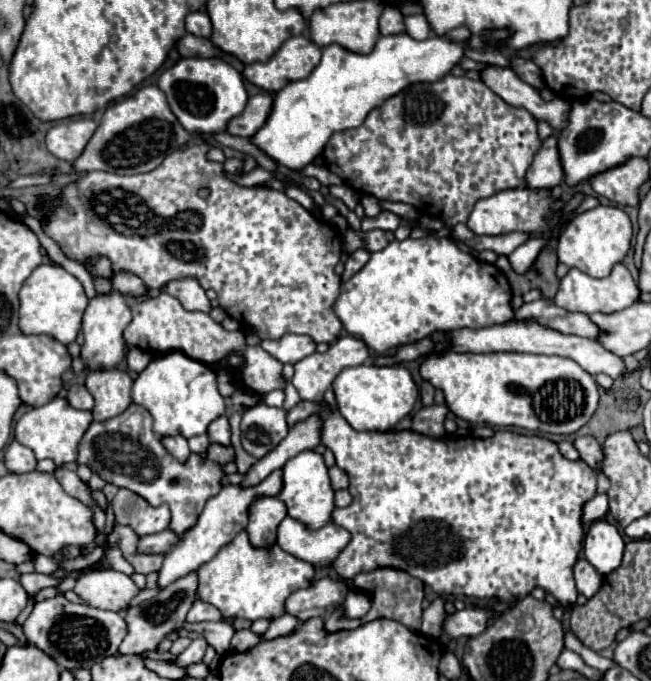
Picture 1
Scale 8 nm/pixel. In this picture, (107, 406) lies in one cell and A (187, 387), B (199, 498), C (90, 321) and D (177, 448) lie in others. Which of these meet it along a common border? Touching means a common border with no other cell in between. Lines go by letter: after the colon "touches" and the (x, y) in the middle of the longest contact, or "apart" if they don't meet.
A: touches (131, 391)
B: touches (105, 420)
C: touches (101, 370)
D: apart

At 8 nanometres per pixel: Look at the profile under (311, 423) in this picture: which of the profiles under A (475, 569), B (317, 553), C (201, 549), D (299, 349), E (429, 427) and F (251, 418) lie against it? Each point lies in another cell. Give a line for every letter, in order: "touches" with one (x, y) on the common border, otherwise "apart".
A: touches (307, 417)
B: apart
C: touches (260, 482)
D: apart
E: apart
F: touches (275, 445)

